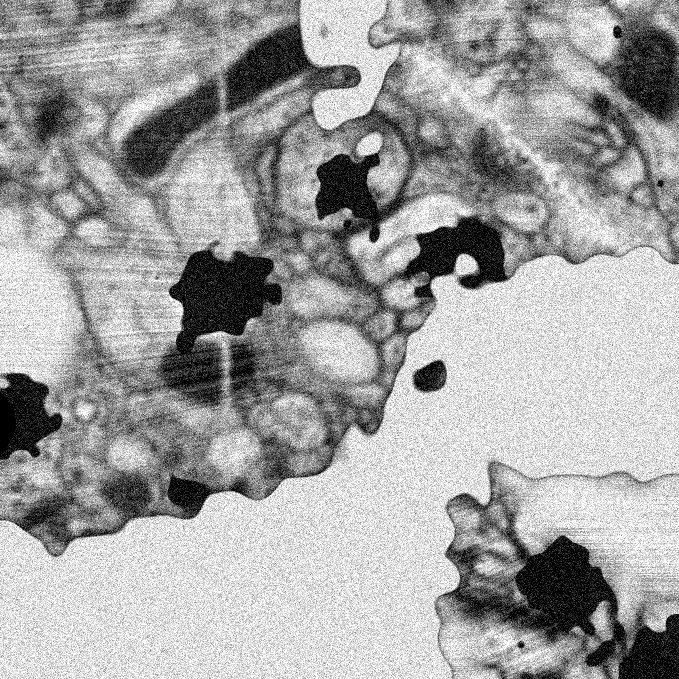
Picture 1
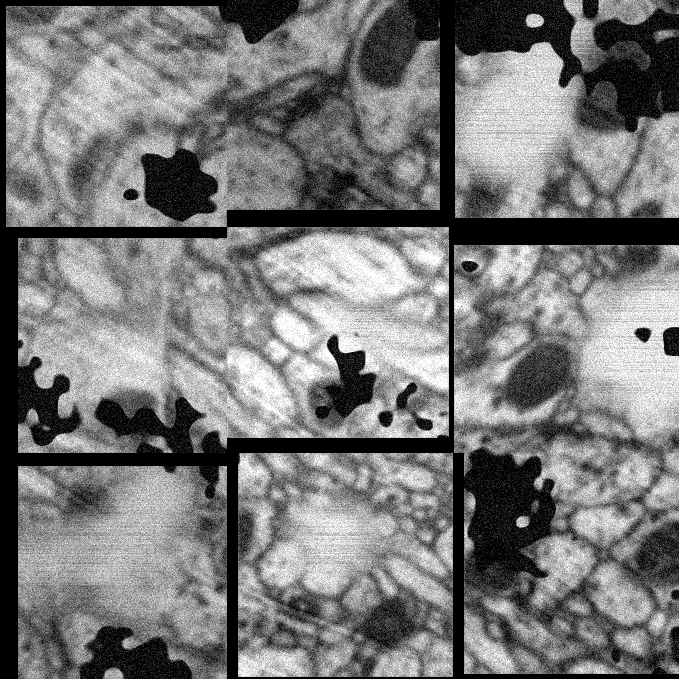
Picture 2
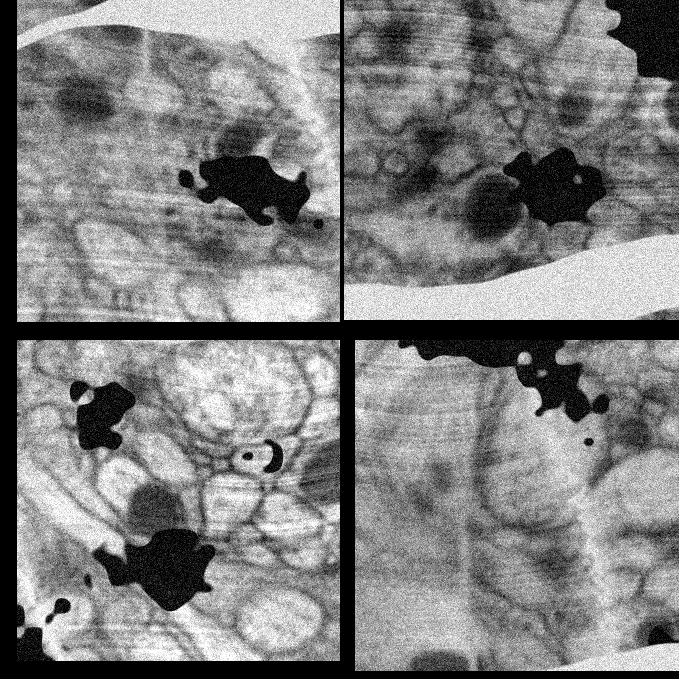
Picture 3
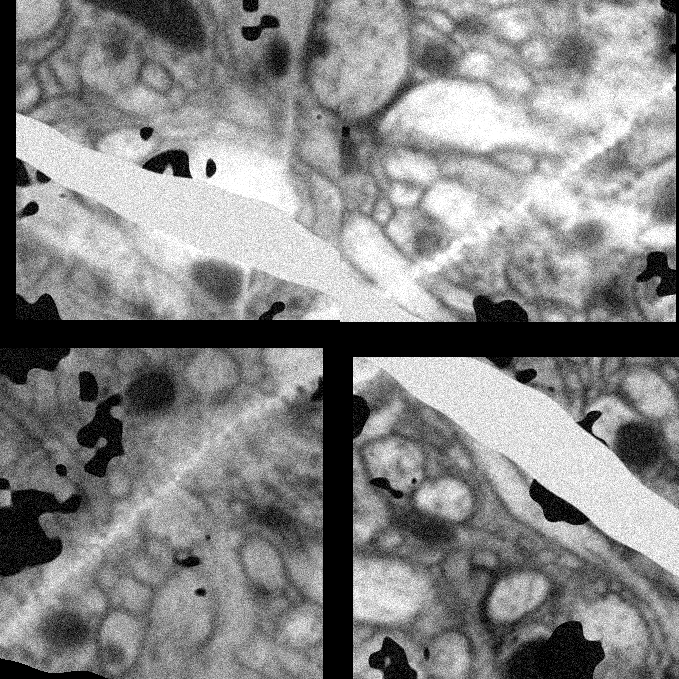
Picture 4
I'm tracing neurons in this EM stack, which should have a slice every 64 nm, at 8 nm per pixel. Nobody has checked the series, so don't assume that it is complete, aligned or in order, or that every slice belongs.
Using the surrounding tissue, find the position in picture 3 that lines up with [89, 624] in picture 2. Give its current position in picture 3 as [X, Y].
[106, 228]

